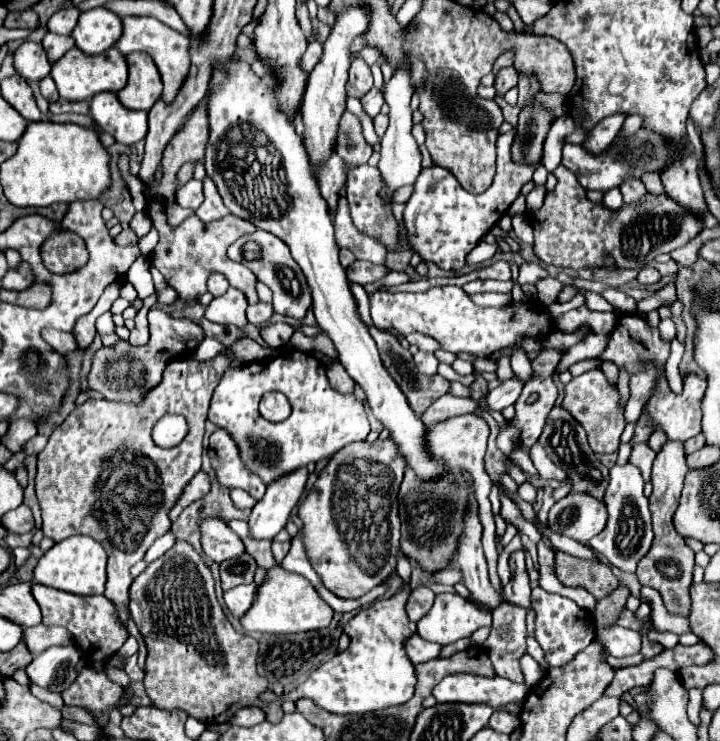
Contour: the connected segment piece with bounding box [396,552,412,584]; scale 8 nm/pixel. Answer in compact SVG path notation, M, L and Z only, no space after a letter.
M400 552L400 554L398 554L398 566L396 566L396 572L398 572L400 576L404 576L404 582L406 582L406 584L410 582L410 570L412 570L410 560Z

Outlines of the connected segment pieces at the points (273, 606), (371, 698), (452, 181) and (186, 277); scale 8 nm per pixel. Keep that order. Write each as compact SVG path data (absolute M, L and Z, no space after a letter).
M280 566L268 570L266 580L260 590L256 592L254 604L250 610L240 618L240 624L246 632L270 632L270 634L294 634L306 630L326 628L332 620L334 610L318 596L314 586L298 574L284 572Z
M410 588L396 596L376 600L368 608L354 614L344 626L344 632L350 636L350 646L316 668L310 678L288 692L286 698L298 700L300 696L306 696L324 710L336 714L364 714L410 700L414 694L416 676L414 664L404 652L404 640L416 632L416 624L408 620L404 610L408 594Z
M514 128L498 136L496 176L492 186L482 194L466 192L448 168L434 164L420 172L418 180L414 182L414 192L404 208L404 226L408 230L412 248L422 256L422 260L434 262L442 270L450 270L450 272L460 270L466 264L466 256L472 252L472 248L492 226L498 224L498 220L506 214L510 204L520 194L520 188L532 180L536 166L518 164L510 156L514 136L516 136Z
M148 198L146 212L152 220L152 226L160 234L160 240L158 240L156 248L152 250L152 266L158 268L162 272L162 276L166 278L166 284L178 292L178 300L182 300L184 304L198 300L198 296L206 294L206 278L212 272L222 272L228 278L230 286L234 286L246 294L249 305L259 302L256 292L258 282L256 276L246 266L230 260L226 254L226 248L234 240L256 230L252 222L228 214L222 220L214 220L210 224L202 224L202 220L198 220L198 216L192 216L192 218L184 220L180 226L170 226L168 216L166 216L166 206L154 198Z

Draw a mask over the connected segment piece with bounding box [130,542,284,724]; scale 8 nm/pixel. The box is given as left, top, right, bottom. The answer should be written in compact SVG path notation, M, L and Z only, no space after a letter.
M176 542L164 556L148 564L130 586L130 618L144 636L148 656L144 666L144 688L152 704L158 708L182 708L188 716L204 724L228 722L236 710L244 706L260 706L266 710L268 722L280 722L282 704L260 704L260 692L268 690L268 682L256 674L258 642L252 636L236 632L226 620L214 592L214 578L200 554L186 542Z

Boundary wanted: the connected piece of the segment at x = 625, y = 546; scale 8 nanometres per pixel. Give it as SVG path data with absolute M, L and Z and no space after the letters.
M630 460L620 466L614 464L610 468L610 484L604 496L606 508L608 508L608 524L606 528L596 534L588 546L602 554L612 566L618 566L624 572L634 572L636 564L646 552L650 550L652 544L652 522L650 522L650 510L648 510L648 498L644 496L644 478L638 466L634 466Z

